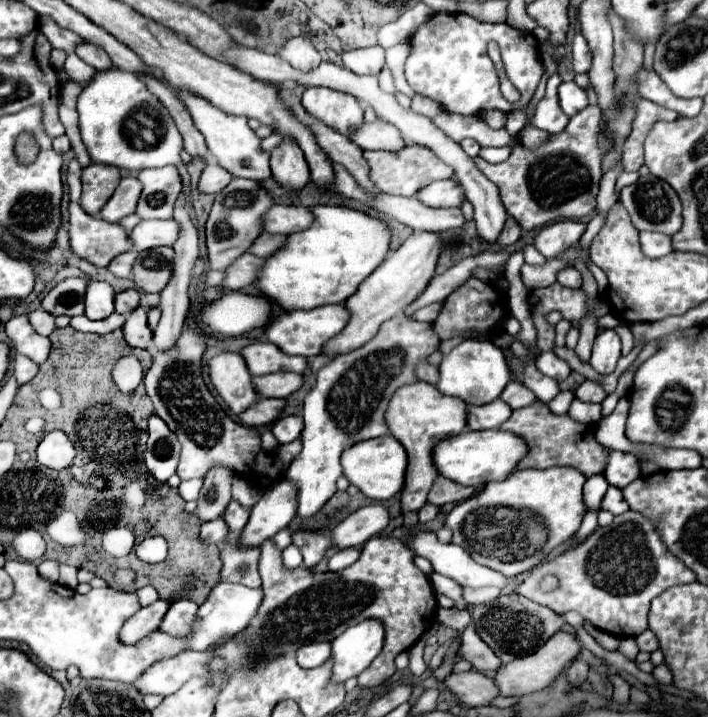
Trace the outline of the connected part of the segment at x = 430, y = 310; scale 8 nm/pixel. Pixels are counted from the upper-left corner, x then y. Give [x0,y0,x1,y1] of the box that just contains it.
[413,303,441,323]

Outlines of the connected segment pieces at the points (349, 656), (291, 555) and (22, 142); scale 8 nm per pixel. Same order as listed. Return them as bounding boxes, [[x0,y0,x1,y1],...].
[[333,619,385,683],[283,545,303,569],[15,133,39,165]]

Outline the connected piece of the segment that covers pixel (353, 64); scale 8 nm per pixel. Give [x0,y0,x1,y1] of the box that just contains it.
[343,45,385,75]

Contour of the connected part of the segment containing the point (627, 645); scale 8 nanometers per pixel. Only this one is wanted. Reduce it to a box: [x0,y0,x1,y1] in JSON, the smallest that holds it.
[617,637,639,661]

